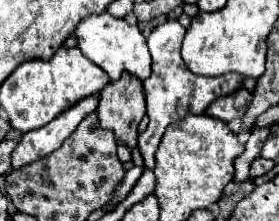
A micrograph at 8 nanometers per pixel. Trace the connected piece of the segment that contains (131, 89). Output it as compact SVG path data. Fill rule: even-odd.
M124 73L116 83L108 83L100 91L96 113L100 127L110 129L116 135L116 143L132 151L138 143L138 125L146 115L142 81Z

